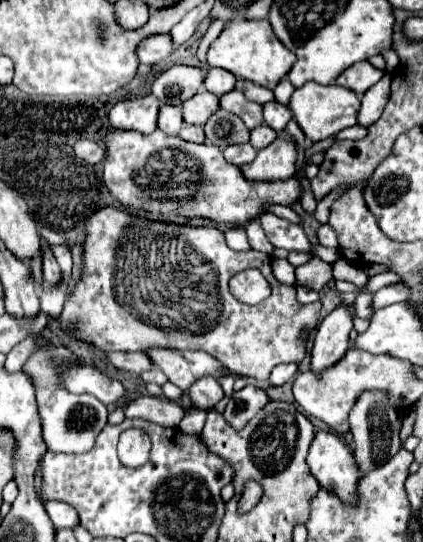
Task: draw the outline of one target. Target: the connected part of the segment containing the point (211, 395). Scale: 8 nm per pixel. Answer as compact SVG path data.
M213 377L197 381L197 385L193 385L191 389L191 405L201 411L213 409L221 401L221 397L223 397L223 389L217 381L213 381Z

